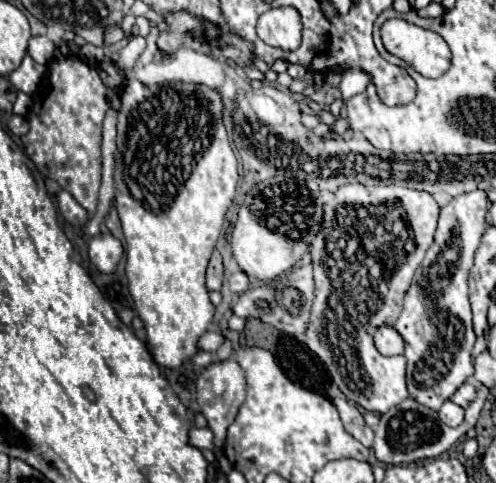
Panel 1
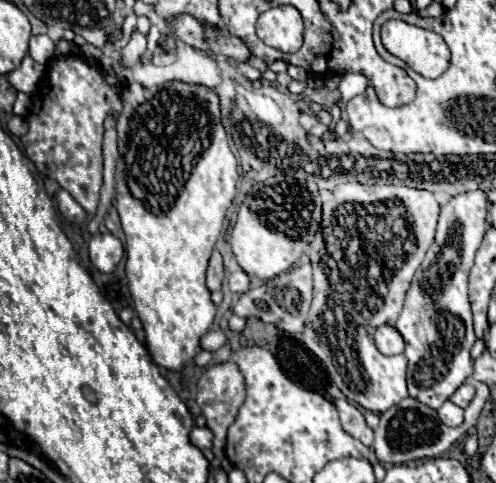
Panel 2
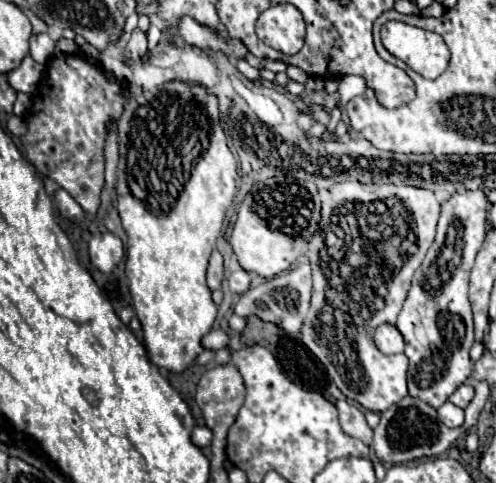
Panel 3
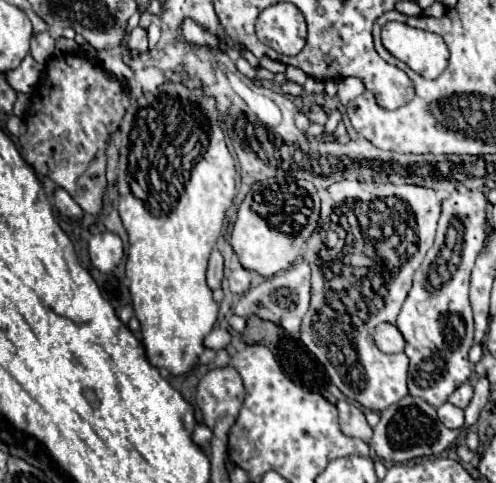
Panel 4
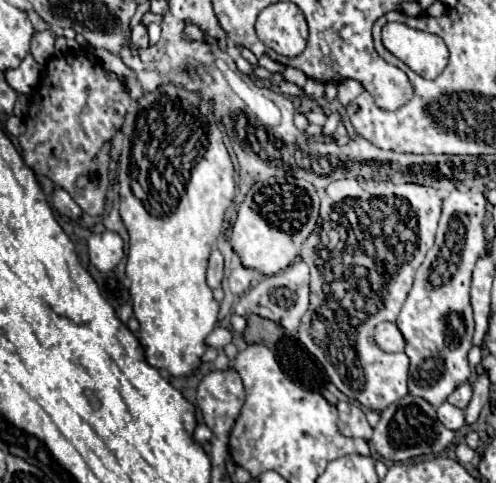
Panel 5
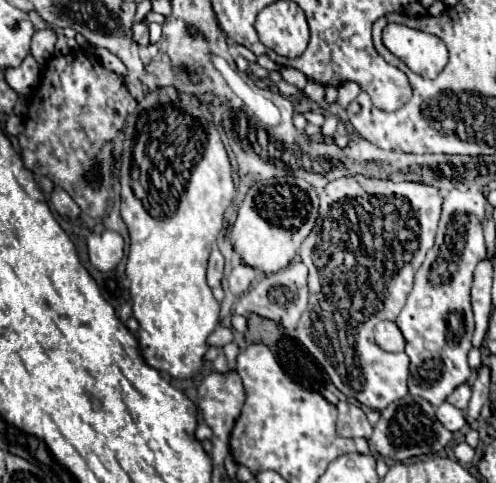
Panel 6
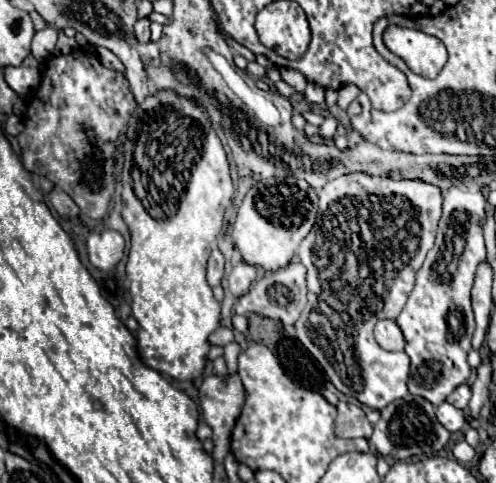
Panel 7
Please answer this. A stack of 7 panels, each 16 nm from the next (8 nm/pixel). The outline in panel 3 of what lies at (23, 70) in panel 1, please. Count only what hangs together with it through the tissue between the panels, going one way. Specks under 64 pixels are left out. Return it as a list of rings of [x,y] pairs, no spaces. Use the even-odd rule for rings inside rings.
[[[26,56],[26,58],[22,60],[22,64],[20,64],[16,70],[8,72],[6,76],[8,76],[8,82],[12,84],[14,90],[32,94],[32,92],[38,88],[40,78],[44,76],[44,66],[38,64],[38,62],[34,62],[32,56]]]

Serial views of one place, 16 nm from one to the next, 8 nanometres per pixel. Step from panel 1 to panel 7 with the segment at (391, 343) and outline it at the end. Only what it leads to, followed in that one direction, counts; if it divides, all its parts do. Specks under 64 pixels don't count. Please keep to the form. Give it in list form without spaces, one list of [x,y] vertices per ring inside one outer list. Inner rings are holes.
[[[380,320],[374,328],[374,336],[376,336],[376,342],[388,352],[404,350],[406,340],[404,340],[404,336],[394,320]]]

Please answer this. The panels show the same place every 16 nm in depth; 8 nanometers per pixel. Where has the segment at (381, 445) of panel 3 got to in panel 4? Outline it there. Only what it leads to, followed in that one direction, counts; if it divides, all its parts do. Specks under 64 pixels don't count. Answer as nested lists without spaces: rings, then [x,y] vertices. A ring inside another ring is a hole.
[[[406,396],[398,404],[392,404],[388,410],[380,414],[380,422],[374,428],[372,446],[382,462],[408,462],[422,456],[438,456],[450,448],[450,444],[460,436],[462,430],[450,430],[440,424],[436,416],[436,408],[426,404],[420,398]]]

